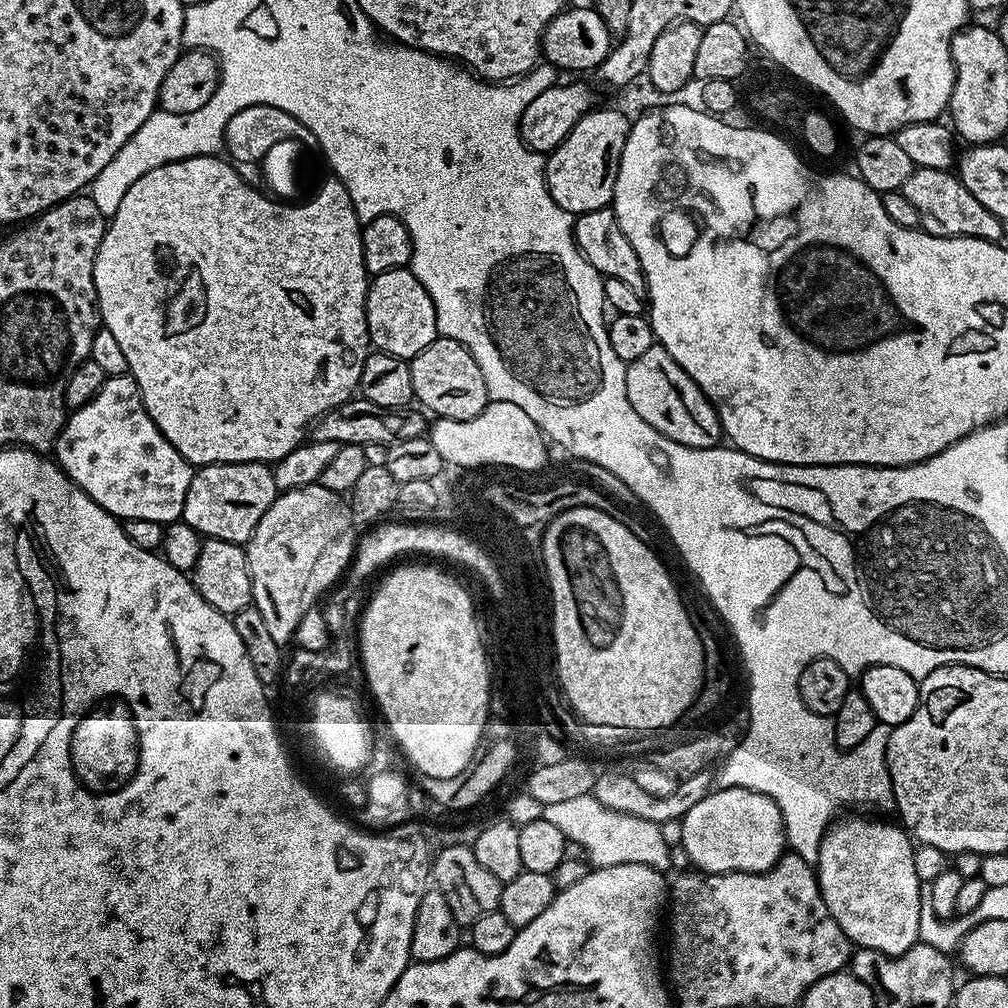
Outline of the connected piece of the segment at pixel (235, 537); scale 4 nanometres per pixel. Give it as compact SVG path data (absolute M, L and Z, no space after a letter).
M267 463L205 464L197 467L192 473L190 490L186 490L182 520L195 532L200 533L201 537L244 546L254 534L258 522L262 522L262 514L266 514L266 510L270 510L270 506L276 501L277 495L278 489L274 482L274 474Z

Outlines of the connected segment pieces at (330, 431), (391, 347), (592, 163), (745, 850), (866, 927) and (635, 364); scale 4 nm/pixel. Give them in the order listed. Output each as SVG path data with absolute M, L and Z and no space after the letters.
M353 398L347 400L345 404L339 404L336 408L331 408L326 415L315 421L310 428L310 440L314 444L338 442L340 445L369 446L368 444L381 444L381 446L387 446L398 442L407 442L410 438L418 438L425 435L429 428L429 417L419 407L409 406L403 410L379 408L369 400Z
M411 267L395 268L377 272L368 286L366 306L366 326L371 347L377 352L385 352L411 362L430 342L438 338L436 311L430 294L418 282Z
M596 106L572 127L562 143L547 153L544 177L550 198L554 198L562 210L579 214L611 205L629 127L629 117L624 117L618 109Z
M717 787L684 815L678 828L679 847L686 850L689 861L702 872L768 872L786 852L784 819L780 807L766 794L754 790Z
M856 814L841 815L829 827L820 843L820 853L814 865L816 879L820 881L820 896L856 948L869 948L887 956L900 956L921 939L922 885L914 870L914 841L899 823L887 824L884 820L852 815Z
M653 344L642 358L631 361L626 370L626 398L642 422L650 422L666 438L691 448L715 448L721 443L720 419L716 406L702 394L700 387L674 362L661 344Z

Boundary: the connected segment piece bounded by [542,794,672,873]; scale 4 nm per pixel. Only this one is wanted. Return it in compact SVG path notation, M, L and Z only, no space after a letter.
M592 795L582 798L569 798L567 802L554 802L544 806L542 817L546 822L558 826L562 834L568 840L569 845L581 848L592 868L609 868L610 866L622 866L623 864L637 864L638 866L650 866L658 871L667 873L672 868L672 848L664 837L665 829L654 822L646 822L646 818L634 818L634 814L622 814L609 808L602 807Z

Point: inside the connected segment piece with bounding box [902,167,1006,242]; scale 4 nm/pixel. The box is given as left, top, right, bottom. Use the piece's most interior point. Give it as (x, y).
(945, 208)

